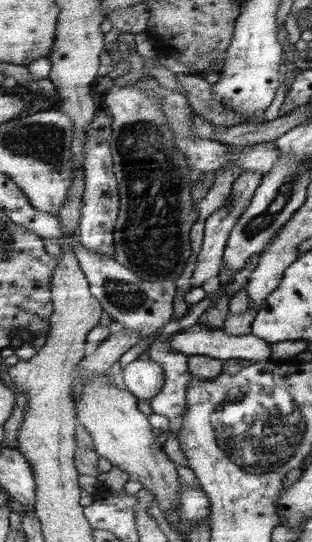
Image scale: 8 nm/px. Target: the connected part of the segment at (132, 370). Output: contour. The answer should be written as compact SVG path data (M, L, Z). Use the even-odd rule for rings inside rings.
M151 358L134 360L122 369L127 389L145 404L164 388L164 366Z

